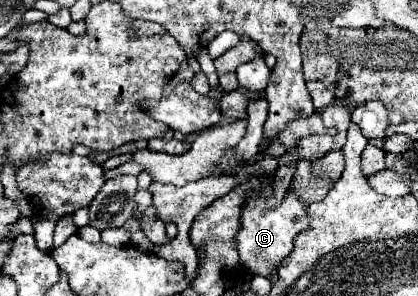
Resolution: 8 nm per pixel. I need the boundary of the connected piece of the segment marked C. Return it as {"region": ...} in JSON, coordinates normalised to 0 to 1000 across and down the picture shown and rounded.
{"region":[[[629,605],[629,639],[591,679],[577,720],[581,767],[567,787],[577,909],[596,909],[605,929],[629,929],[629,936],[644,936],[648,916],[672,895],[672,882],[701,848],[701,814],[711,787],[739,767],[734,699],[720,693],[720,679],[711,679],[711,666],[701,666],[696,652],[682,659],[682,672],[663,706],[639,699],[634,672],[648,659],[648,625],[653,625],[653,605]]]}

